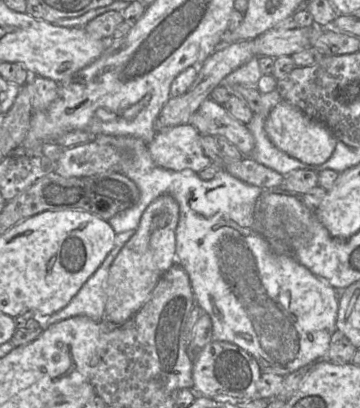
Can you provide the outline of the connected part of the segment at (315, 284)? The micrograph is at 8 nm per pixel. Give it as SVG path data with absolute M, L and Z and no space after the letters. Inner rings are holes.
M100 134L100 135L94 135L93 141L97 142L98 144L109 144L115 147L116 149L118 149L119 151L121 151L122 153L124 153L125 156L121 162L120 172L124 174L125 176L127 176L136 184L136 186L138 187L140 191L140 197L135 205L115 214L113 217L107 220L107 222L110 224L110 226L116 233L113 248L107 254L107 256L105 257L101 265L96 269L96 271L81 286L81 288L76 293L76 295L71 299L71 301L64 308L50 315L49 317L40 317L39 314L34 314L33 318L40 322L41 328L49 327L55 322L59 322L63 319L68 319L68 318L79 316L79 315L85 315L94 321L104 320L104 310L105 310L105 300L106 300L105 282L108 276L109 268L113 260L115 259L115 257L117 256L121 248L124 246L124 244L133 236L134 231L136 230L139 224L141 215L143 214L145 208L158 196L162 194L169 194L175 199L179 207L179 219L178 219L178 224L175 230L176 262L183 267L183 269L186 271L189 277L192 292L194 295L194 304L196 303L203 310L203 312L208 314L209 317L211 318L211 321L213 324L213 336L212 336L213 341L229 342L241 347L243 350L249 353L257 361L262 373L273 373L273 374L277 374L281 376L287 376L299 370L302 367L312 365L315 362L326 358L329 347L330 347L331 338L333 334L337 331L336 321L337 321L337 313L338 313L338 305L339 305L339 296L341 292L338 292L338 290L334 289L324 280L314 275L308 268L300 264L292 256L286 255L286 254L279 254L275 252L270 246L269 242L260 233L256 231L255 221L253 218L253 208L254 208L256 200L258 199L259 195L264 191L264 189L254 186L254 185L247 184L235 178L234 176L232 176L230 173L226 172L225 170L220 170L210 180L202 180L198 176L197 172L194 172L189 169L182 170L182 171L173 171L173 170L168 170L168 169L159 167L153 162L148 152L147 144L143 140L137 137L113 136L113 135Z

